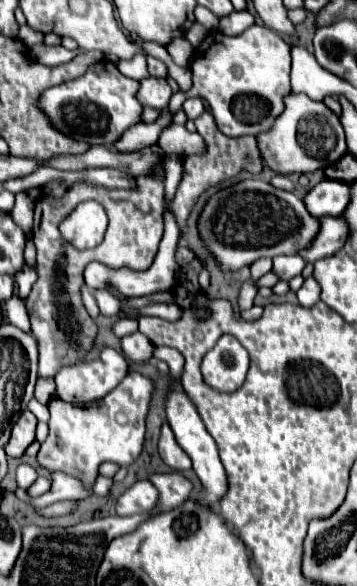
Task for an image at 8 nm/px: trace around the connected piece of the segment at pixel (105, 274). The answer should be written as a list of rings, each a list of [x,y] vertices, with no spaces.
[[[166,210],[164,213],[164,235],[160,242],[158,256],[156,256],[156,260],[154,260],[150,270],[146,270],[146,272],[132,272],[130,268],[110,268],[110,266],[104,266],[100,262],[92,262],[84,270],[86,286],[92,288],[92,290],[116,288],[116,292],[120,292],[120,294],[124,294],[128,298],[146,296],[146,294],[154,294],[154,292],[170,292],[174,288],[174,282],[178,282],[178,274],[180,274],[180,268],[176,266],[176,258],[174,258],[179,236],[180,232],[174,215],[170,210]]]

